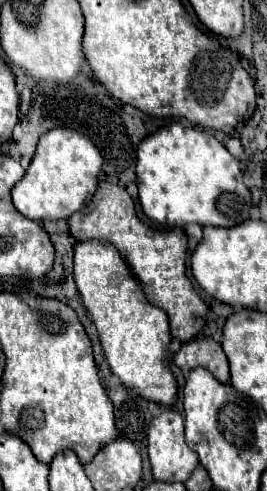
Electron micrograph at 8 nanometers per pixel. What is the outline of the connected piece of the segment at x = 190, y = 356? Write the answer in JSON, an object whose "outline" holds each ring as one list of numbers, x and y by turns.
{"outline":[[196,338,192,342,182,344,180,352,174,356,174,364,184,372,190,372,200,366,210,370,218,382,230,382,226,354,222,352,222,346,216,344,212,338]]}

